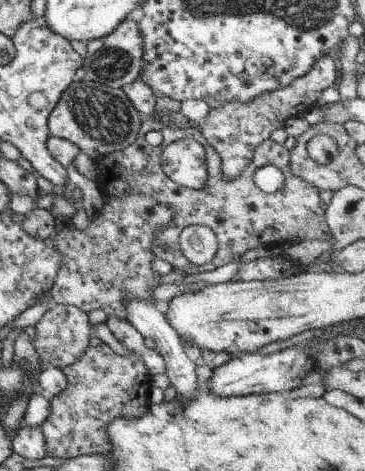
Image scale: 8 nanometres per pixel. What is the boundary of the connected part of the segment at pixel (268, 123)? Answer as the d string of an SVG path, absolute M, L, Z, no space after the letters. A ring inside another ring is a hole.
M335 55L323 56L313 62L311 70L291 81L289 86L281 86L275 92L263 92L249 102L225 102L219 108L209 109L205 120L198 126L209 145L215 149L221 158L221 176L223 180L233 180L243 172L249 164L255 147L269 139L273 130L283 128L283 122L293 116L303 117L307 111L317 105L325 88L332 87L337 82Z

